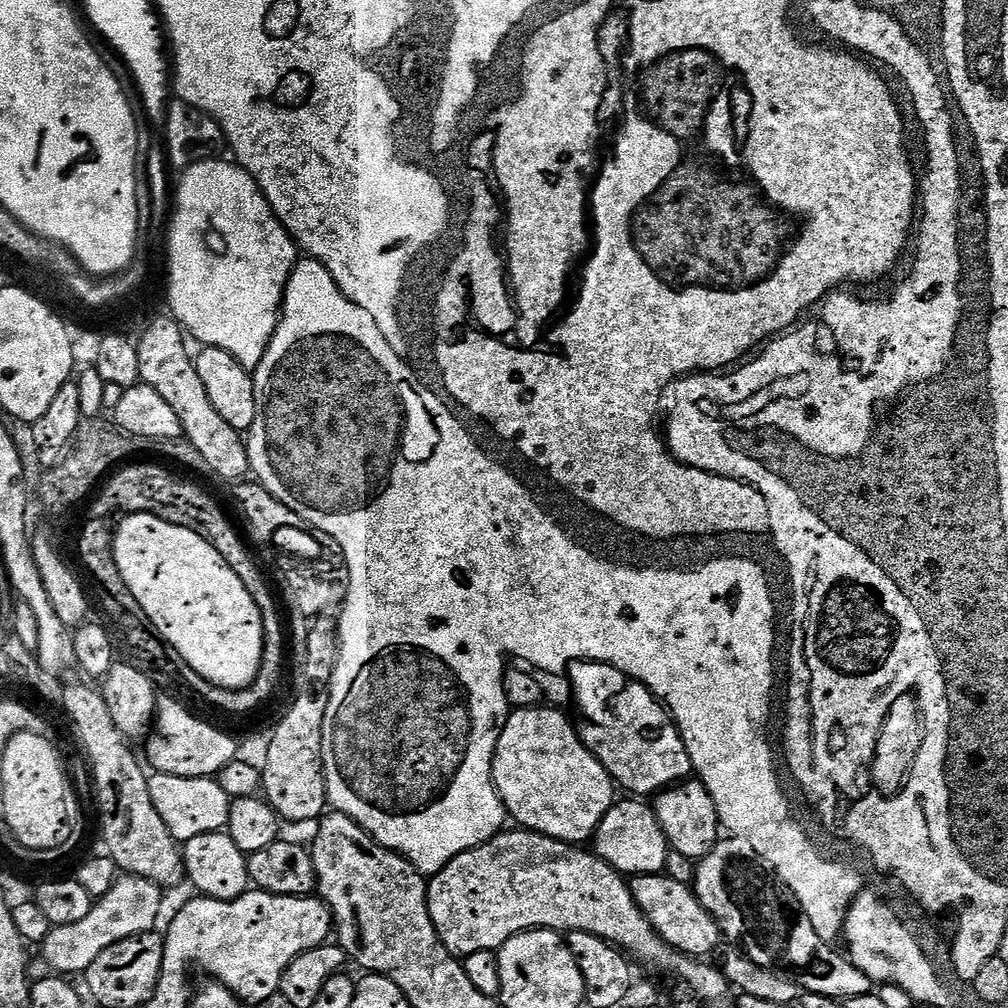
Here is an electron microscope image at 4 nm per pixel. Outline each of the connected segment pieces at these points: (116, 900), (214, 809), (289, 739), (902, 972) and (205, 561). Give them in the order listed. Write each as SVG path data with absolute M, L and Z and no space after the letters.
M121 875L111 890L104 897L97 899L93 903L90 914L86 914L86 918L82 918L82 922L61 924L51 929L48 937L42 943L44 960L52 967L49 969L56 974L68 974L64 972L87 973L88 968L94 962L94 958L98 958L98 954L102 954L102 950L106 950L131 936L153 931L157 927L156 919L160 916L160 907L164 904L163 895L165 896L165 893L159 884L150 882L141 876Z
M158 772L148 776L148 789L154 810L158 810L166 830L170 830L177 842L198 838L198 834L222 832L228 827L233 799L222 790L216 778L182 778Z
M330 616L317 617L310 626L304 647L308 656L304 672L300 673L294 688L294 702L288 713L271 729L272 741L263 773L262 796L275 810L281 821L304 824L307 820L319 821L325 815L328 803L328 787L324 781L322 758L322 726L329 705L329 686L339 657L339 641L336 639L337 621Z
M865 890L857 896L848 908L844 919L843 939L848 939L848 956L859 970L874 984L883 986L893 984L924 984L924 992L940 992L932 970L920 955L920 940L904 925L897 909L891 908L884 900L879 900L871 890Z
M129 512L121 520L124 521L117 528L114 528L112 538L114 562L118 562L118 570L122 574L122 582L126 582L126 586L130 586L130 594L134 594L134 598L138 598L138 606L142 606L142 610L146 610L146 618L150 618L150 622L154 622L155 628L160 631L160 637L170 646L174 646L174 650L178 650L178 654L182 654L182 658L190 666L190 670L194 670L199 676L206 678L206 682L210 682L219 688L230 688L233 690L249 688L258 674L260 663L264 657L264 613L258 610L254 598L250 598L250 590L246 590L246 586L242 586L242 578L238 574L234 574L234 570L222 558L219 547L213 541L211 544L207 540L209 538L207 535L195 532L189 528L183 528L177 524L167 524L165 520L158 518L154 514Z

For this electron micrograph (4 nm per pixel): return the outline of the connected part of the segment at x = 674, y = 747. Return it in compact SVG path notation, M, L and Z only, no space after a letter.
M578 660L568 665L566 677L572 683L572 692L576 695L576 712L580 720L575 721L580 740L602 762L602 766L612 776L617 785L625 788L625 793L648 798L659 794L665 788L673 787L693 775L690 754L682 742L676 723L669 716L667 708L657 700L654 693L642 682L630 678L613 664L597 664L595 660Z

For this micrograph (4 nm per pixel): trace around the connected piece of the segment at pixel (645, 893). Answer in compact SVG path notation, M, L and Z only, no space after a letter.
M657 874L631 877L630 887L634 894L634 902L638 902L642 914L670 947L688 956L708 958L711 957L708 955L722 944L719 926L689 885L674 882L674 878Z

